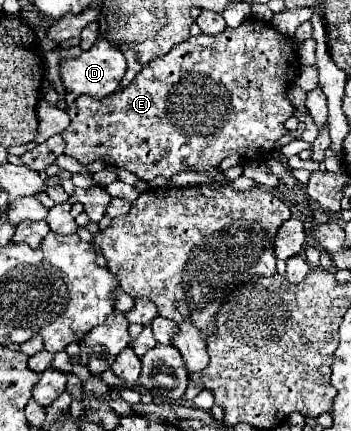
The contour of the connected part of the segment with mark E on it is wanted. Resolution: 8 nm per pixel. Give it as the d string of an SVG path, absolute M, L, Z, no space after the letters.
M250 18L246 22L242 22L238 28L226 28L222 34L216 34L216 36L208 36L208 34L200 34L196 38L188 38L184 40L182 44L176 44L170 52L166 52L164 56L158 56L154 58L152 62L148 62L142 72L120 92L108 96L108 98L90 98L90 96L78 96L72 104L66 106L66 112L70 114L72 122L70 126L62 132L62 138L66 142L66 150L64 154L66 156L72 156L76 158L80 164L90 164L94 160L106 160L106 164L110 166L116 166L116 168L124 168L128 172L132 172L134 176L138 176L140 180L146 180L150 182L152 178L156 176L166 176L166 178L172 178L174 174L178 172L186 172L186 170L196 170L196 172L202 172L202 170L208 170L208 168L218 168L220 162L224 158L228 158L230 154L240 154L242 158L246 160L252 160L252 158L262 158L264 154L268 154L276 140L282 138L286 134L286 128L284 128L284 122L294 114L294 108L286 96L288 92L288 86L294 82L296 78L296 72L298 72L298 52L296 52L296 46L294 42L290 44L290 40L280 34L276 28L272 28L268 22L262 22L262 20L256 20L256 18Z

